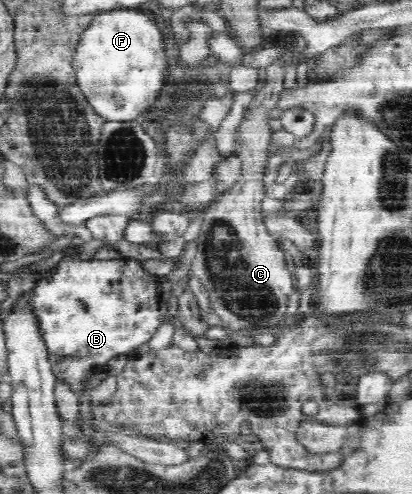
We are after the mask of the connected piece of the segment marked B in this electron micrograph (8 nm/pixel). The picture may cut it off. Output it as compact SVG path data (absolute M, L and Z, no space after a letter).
M67 257L58 264L52 278L35 281L37 285L32 297L52 370L57 378L66 380L75 391L80 390L83 383L88 382L90 373L99 371L108 358L124 352L135 352L148 343L164 322L164 314L159 306L157 277L143 270L140 262L133 259L73 260Z

